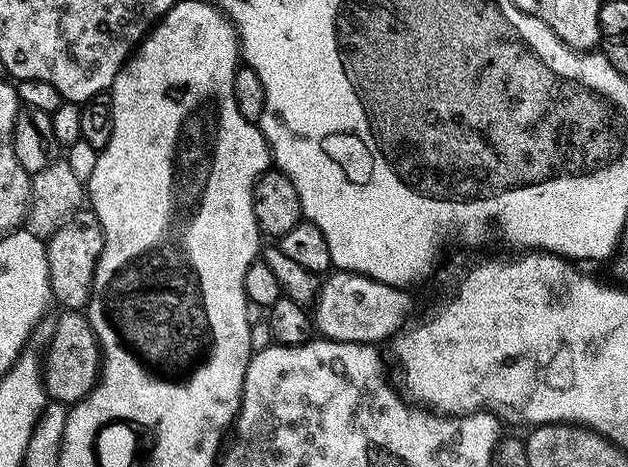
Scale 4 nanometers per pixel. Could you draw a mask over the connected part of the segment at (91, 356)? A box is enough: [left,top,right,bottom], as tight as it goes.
[43,311,101,407]

